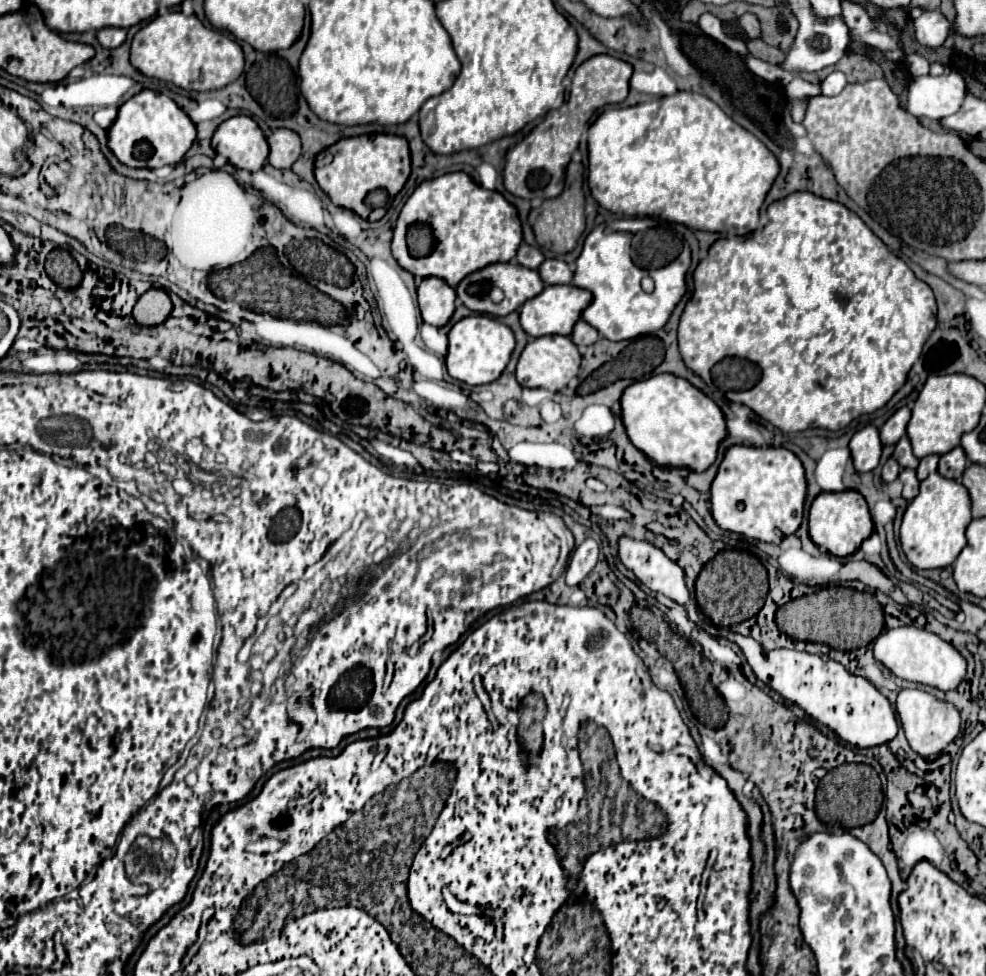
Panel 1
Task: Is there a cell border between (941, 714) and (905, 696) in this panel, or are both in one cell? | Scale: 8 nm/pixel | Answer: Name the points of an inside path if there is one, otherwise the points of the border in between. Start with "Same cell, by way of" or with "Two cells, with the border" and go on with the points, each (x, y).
Same cell, by way of (923, 702)

